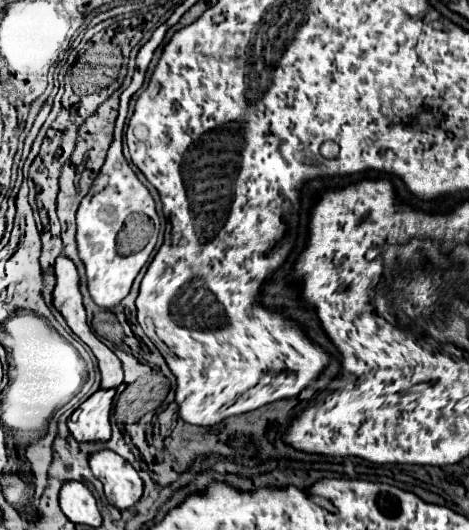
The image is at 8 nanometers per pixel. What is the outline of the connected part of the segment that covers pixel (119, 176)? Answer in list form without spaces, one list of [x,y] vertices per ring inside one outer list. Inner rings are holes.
[[[161,24],[153,32],[153,36],[149,38],[149,42],[143,46],[143,50],[137,52],[137,70],[133,74],[131,84],[121,94],[119,118],[115,122],[113,144],[109,148],[107,160],[105,160],[103,168],[99,170],[99,174],[97,174],[93,186],[91,186],[91,192],[81,200],[81,206],[77,210],[77,248],[79,248],[79,258],[83,260],[83,264],[87,268],[89,294],[95,300],[95,304],[99,304],[101,308],[113,308],[113,306],[117,306],[129,294],[137,272],[147,262],[149,254],[153,252],[153,250],[149,250],[149,252],[143,250],[145,248],[145,242],[151,240],[153,234],[159,234],[155,202],[153,202],[149,190],[141,184],[141,180],[137,178],[137,174],[133,172],[133,168],[123,158],[123,152],[121,152],[121,134],[123,134],[123,122],[125,122],[125,116],[127,116],[129,100],[142,87],[147,66],[149,66],[149,62],[153,58],[153,52],[163,42],[166,32],[169,29],[167,24]],[[137,246],[141,250],[137,250]],[[131,248],[137,250],[137,252],[131,254]]]

